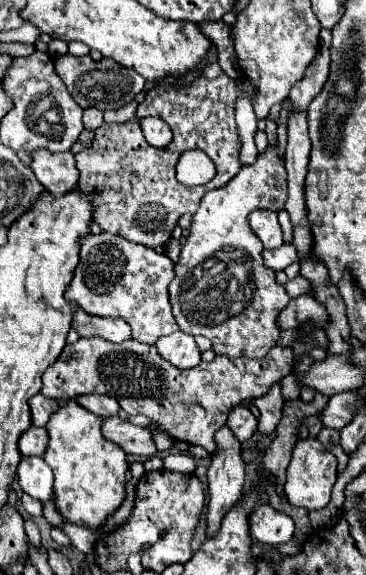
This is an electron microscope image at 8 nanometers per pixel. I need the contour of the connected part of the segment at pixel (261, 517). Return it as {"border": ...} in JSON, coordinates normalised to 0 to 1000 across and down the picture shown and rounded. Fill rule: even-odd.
{"border":[[[732,877],[699,880],[683,890],[678,911],[683,911],[683,932],[699,943],[738,950],[765,950],[787,943],[803,929],[803,908],[781,894],[749,887]]]}

